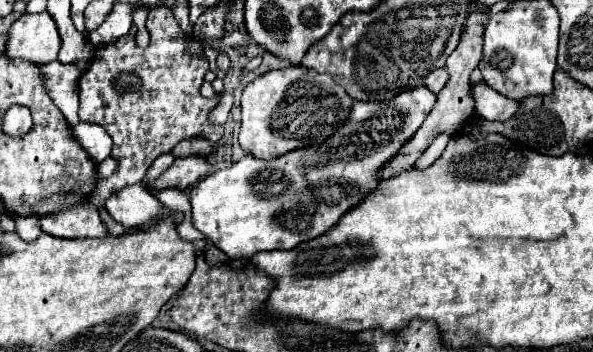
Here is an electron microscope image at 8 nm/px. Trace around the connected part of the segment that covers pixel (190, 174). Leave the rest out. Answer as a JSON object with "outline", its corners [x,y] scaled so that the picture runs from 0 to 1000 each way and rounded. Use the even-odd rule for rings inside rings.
{"outline":[[[344,443],[297,449],[293,466],[260,517],[260,528],[253,540],[270,540],[270,534],[314,540],[317,528],[331,523],[337,506],[351,500],[358,483],[361,483],[361,466]]]}

